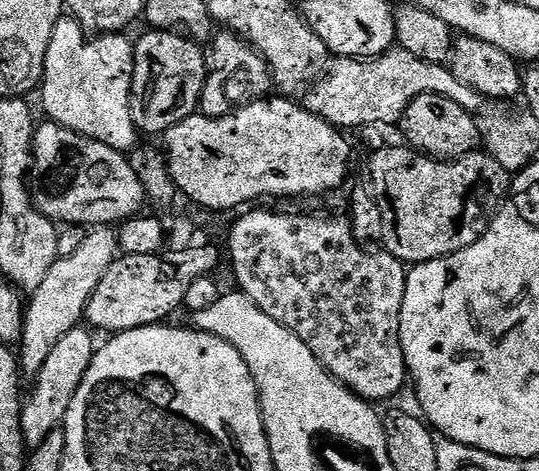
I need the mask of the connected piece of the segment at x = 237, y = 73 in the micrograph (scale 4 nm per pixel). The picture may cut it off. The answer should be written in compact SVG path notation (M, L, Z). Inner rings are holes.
M219 31L214 34L211 46L213 45L213 55L209 57L209 70L205 85L202 89L200 110L207 117L224 117L235 109L240 109L243 105L248 105L254 101L262 101L273 89L273 74L271 66L256 49L252 47L244 37L230 31Z

